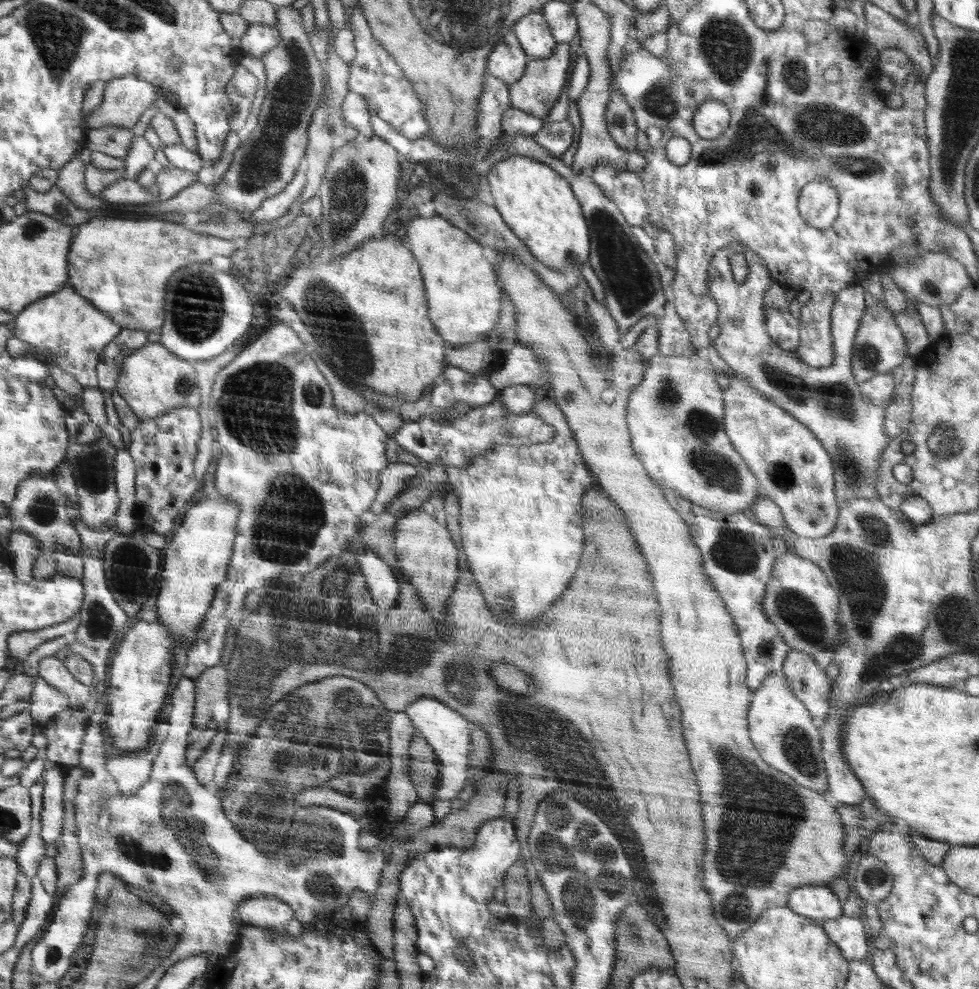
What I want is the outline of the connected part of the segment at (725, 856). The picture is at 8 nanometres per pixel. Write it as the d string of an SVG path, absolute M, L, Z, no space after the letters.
M498 250L494 265L497 266L495 268L497 284L501 287L501 290L505 291L505 295L512 301L515 308L517 342L533 350L540 361L548 362L546 367L548 367L548 373L550 373L549 383L550 386L552 386L552 394L553 397L556 398L557 406L564 413L565 420L571 429L571 433L573 433L573 439L577 442L579 451L582 453L591 474L598 478L598 484L608 493L608 498L614 501L623 511L623 514L627 518L629 528L634 531L635 541L640 546L639 549L645 558L649 573L652 576L651 581L653 589L655 590L656 600L661 610L659 624L661 645L663 646L663 651L670 658L669 680L671 681L671 686L673 686L675 701L681 707L682 732L684 732L686 746L688 746L688 752L690 752L692 770L694 770L694 774L696 774L696 778L698 778L698 786L700 786L700 802L702 802L702 814L704 814L704 826L706 826L706 840L708 840L708 848L706 848L706 856L704 856L704 886L706 886L706 890L708 890L708 894L710 894L710 898L712 898L714 916L716 916L718 924L720 924L722 928L728 928L726 934L730 936L730 940L736 940L736 938L738 938L754 920L758 920L766 910L787 906L789 894L793 890L804 885L822 885L829 887L836 879L840 879L840 877L846 873L849 866L846 866L846 858L844 858L844 852L842 852L845 832L841 816L836 810L836 805L832 804L830 800L827 800L825 795L800 786L795 780L792 780L790 776L785 775L783 772L780 772L778 769L766 763L756 750L755 744L750 738L747 712L750 706L752 692L746 682L747 664L741 650L740 637L736 634L737 626L735 625L732 615L729 614L729 610L725 606L724 599L718 596L717 590L712 586L712 583L709 583L708 575L705 575L703 560L701 558L702 554L700 554L700 549L696 546L696 543L691 537L689 526L670 506L670 503L664 500L664 496L662 496L662 492L660 492L660 486L647 475L644 465L635 455L631 445L631 438L626 420L627 404L631 392L636 386L639 386L644 379L646 363L642 361L643 355L634 347L629 349L626 347L617 347L614 352L614 362L612 362L612 364L602 366L596 364L596 362L592 362L590 345L588 345L588 342L582 337L578 329L577 317L562 305L561 296L557 295L540 276L538 276L537 272L534 272L529 266L526 266L520 259L509 257L504 251Z

